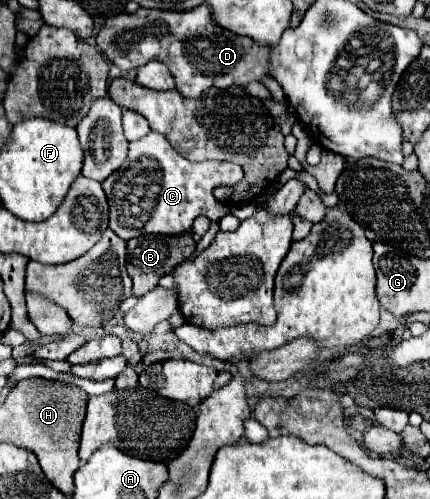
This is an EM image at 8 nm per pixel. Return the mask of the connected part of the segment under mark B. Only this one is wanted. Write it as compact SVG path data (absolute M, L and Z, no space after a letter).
M193 233L181 235L139 235L127 241L127 271L133 279L133 293L137 297L157 287L157 281L167 273L171 273L179 263L183 263L195 251Z

